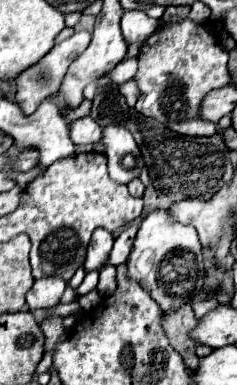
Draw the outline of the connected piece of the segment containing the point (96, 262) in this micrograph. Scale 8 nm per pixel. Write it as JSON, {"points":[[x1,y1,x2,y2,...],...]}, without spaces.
{"points":[[98,228,90,240,90,248,88,248,88,256,84,262,84,270,100,270,106,262,106,256,110,256,114,238,110,232,106,232,104,228]]}

